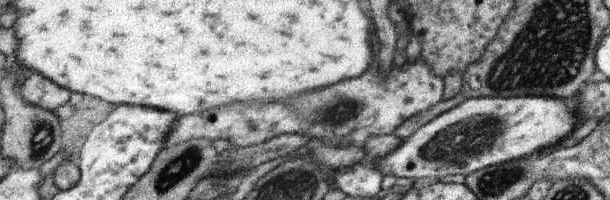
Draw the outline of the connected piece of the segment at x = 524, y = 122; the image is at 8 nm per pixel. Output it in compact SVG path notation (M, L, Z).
M506 96L506 97L472 97L462 104L437 116L426 126L422 126L412 136L390 154L380 156L374 160L374 166L380 168L383 176L396 176L396 178L444 178L450 174L463 174L465 177L477 170L507 163L509 160L520 160L530 156L532 152L540 152L544 148L558 145L564 138L571 136L578 126L575 110L570 109L564 100L554 96Z

